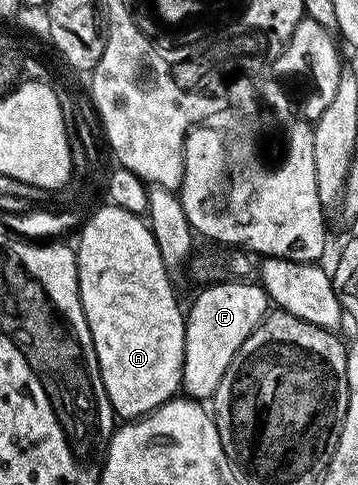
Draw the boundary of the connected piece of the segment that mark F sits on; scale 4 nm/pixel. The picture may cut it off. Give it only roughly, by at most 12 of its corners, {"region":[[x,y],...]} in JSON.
{"region":[[248,279],[208,283],[187,306],[183,392],[216,394],[270,312]]}

